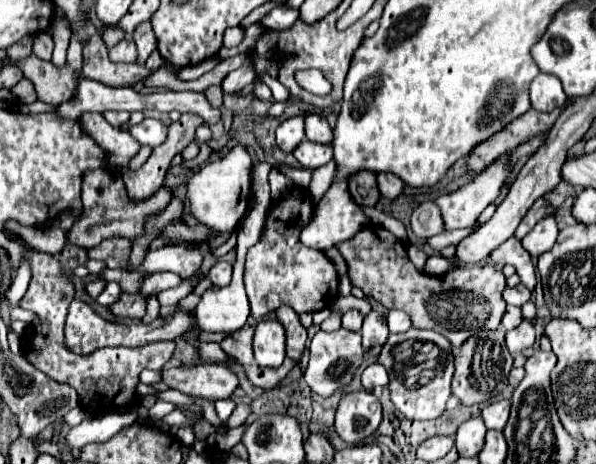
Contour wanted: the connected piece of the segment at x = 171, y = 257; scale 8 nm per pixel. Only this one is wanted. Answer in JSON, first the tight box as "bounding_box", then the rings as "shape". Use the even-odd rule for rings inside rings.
{"bounding_box":[140,247,202,277],"shape":[[[164,247],[158,251],[150,251],[144,259],[140,275],[156,273],[156,271],[172,271],[180,277],[190,277],[202,263],[202,255],[198,251],[190,251],[186,247]]]}

